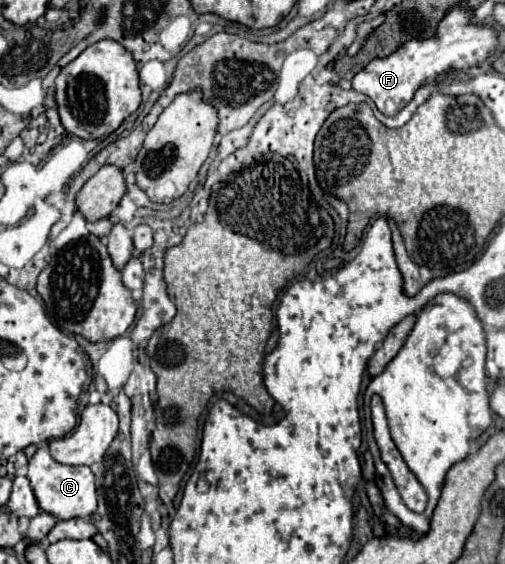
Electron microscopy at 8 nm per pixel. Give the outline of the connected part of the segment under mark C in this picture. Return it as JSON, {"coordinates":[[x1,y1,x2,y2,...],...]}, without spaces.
{"coordinates":[[37,449,37,453,29,459,27,465,27,477,31,481,31,487,35,491,39,507,53,515,55,519,73,519,73,517,91,517,93,511,97,509,97,487,95,487,95,477,89,467,79,465,79,467,69,467,57,463,47,449]]}

